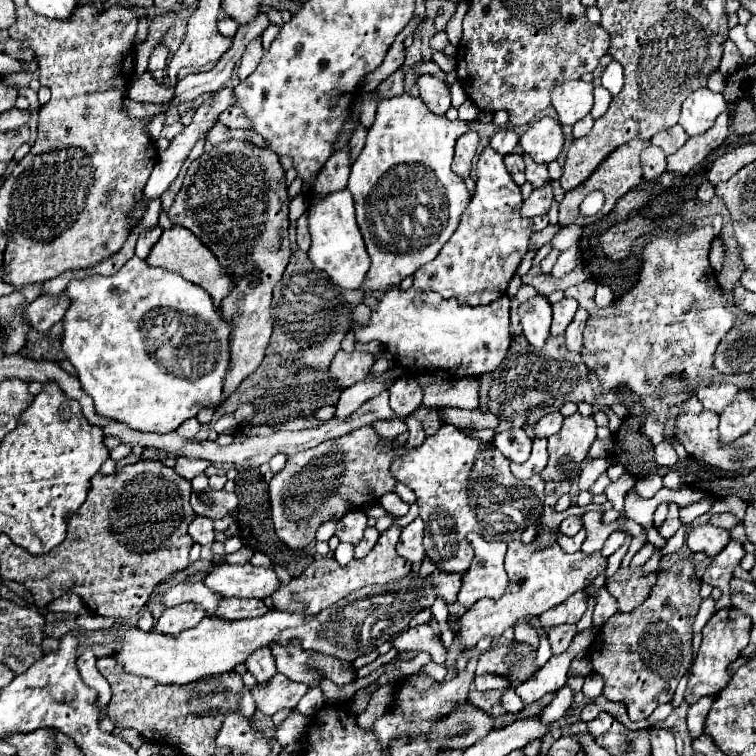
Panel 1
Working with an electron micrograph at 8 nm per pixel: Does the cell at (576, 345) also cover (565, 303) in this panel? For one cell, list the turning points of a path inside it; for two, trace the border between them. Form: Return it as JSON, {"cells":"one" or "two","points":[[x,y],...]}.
{"cells":"two","points":[[563,337],[579,307]]}

